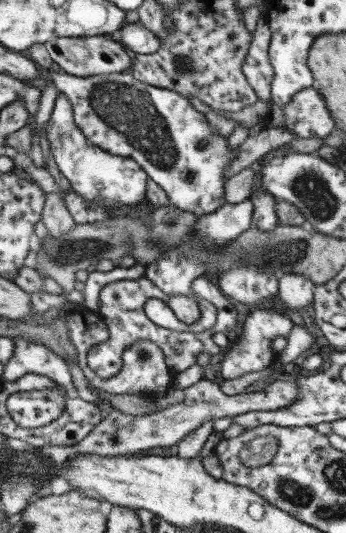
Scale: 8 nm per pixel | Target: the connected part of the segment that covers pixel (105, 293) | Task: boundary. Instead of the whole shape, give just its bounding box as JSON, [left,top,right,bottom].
[88,275,238,379]

